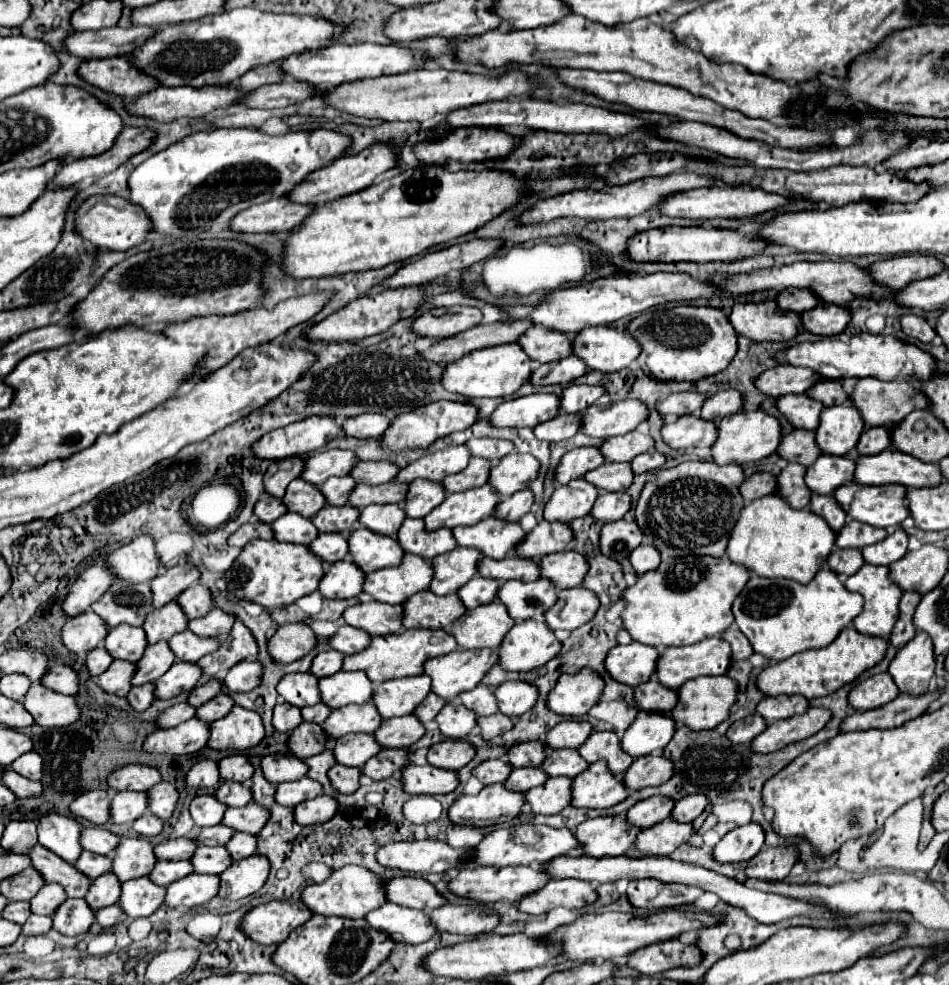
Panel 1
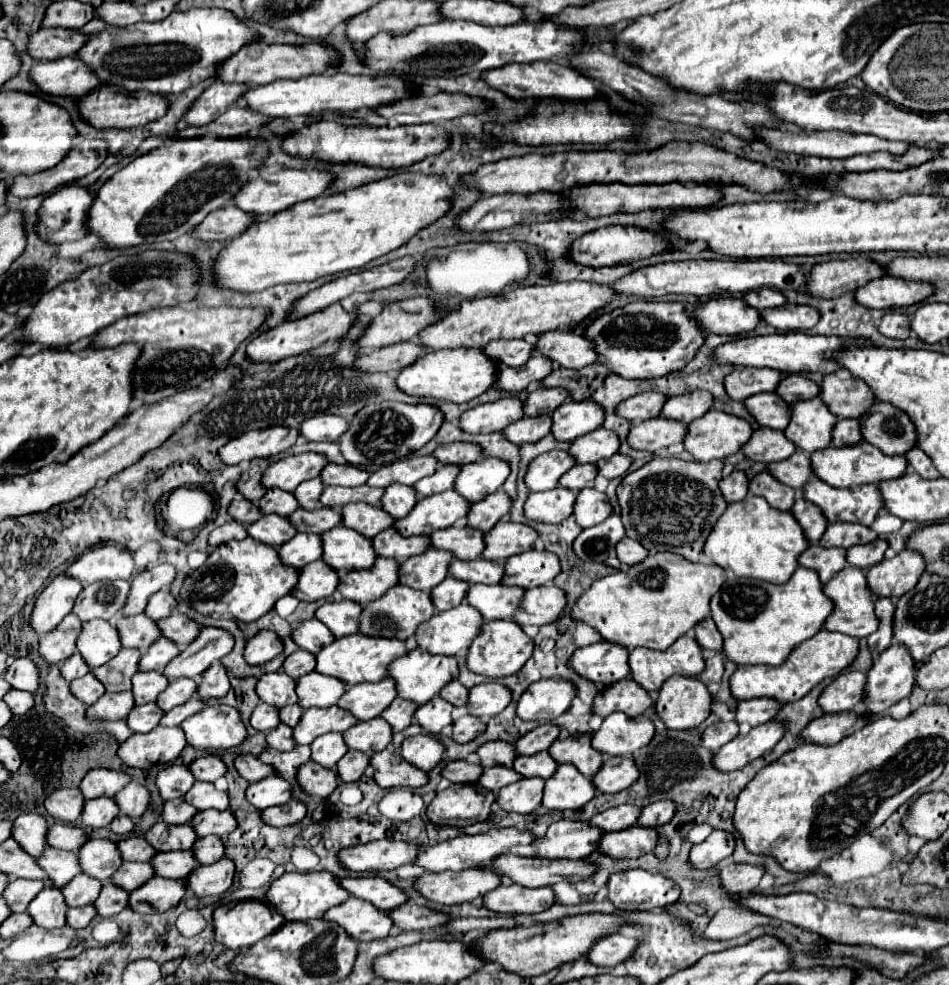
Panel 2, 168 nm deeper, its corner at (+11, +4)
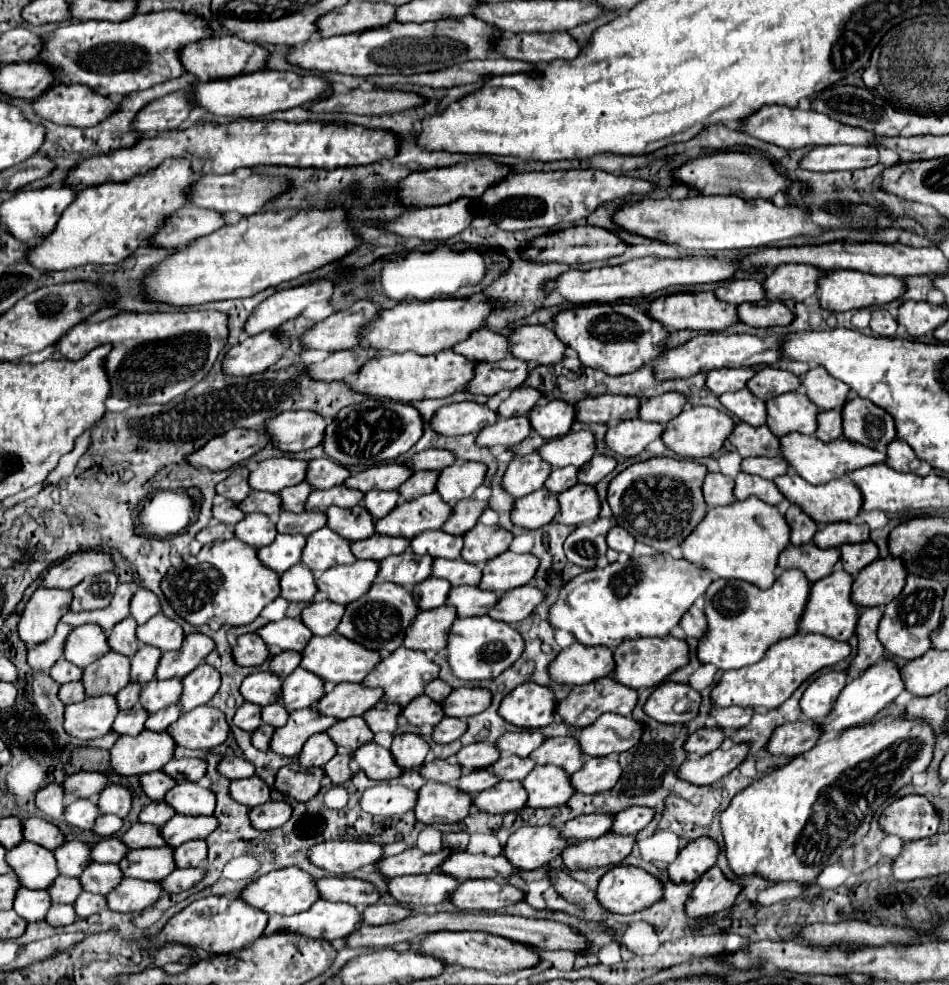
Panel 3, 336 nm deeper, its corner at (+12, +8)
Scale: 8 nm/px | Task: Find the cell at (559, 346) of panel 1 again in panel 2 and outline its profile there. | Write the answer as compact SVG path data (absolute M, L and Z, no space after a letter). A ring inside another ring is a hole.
M497 339L483 347L483 353L501 365L507 367L521 367L533 353L533 345L525 339Z

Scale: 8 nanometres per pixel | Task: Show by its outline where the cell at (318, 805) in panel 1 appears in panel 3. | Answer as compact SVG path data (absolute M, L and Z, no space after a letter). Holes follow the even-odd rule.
M268 801L264 805L250 809L250 821L260 831L270 831L282 827L292 817L292 807L288 801Z

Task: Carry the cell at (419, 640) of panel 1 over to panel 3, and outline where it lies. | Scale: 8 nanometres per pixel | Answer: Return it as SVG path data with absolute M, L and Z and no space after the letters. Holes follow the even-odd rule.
M332 633L326 637L312 637L310 639L306 649L302 651L300 667L304 667L310 673L316 673L326 683L342 683L342 681L362 683L364 677L380 663L380 659L382 657L378 653L364 649L362 645L356 645L354 641L348 641L348 637L340 637L340 633Z

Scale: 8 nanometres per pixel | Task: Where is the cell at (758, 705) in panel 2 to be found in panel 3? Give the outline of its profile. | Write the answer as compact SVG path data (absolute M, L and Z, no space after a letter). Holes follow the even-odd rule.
M734 705L734 707L724 707L724 709L720 709L720 707L712 709L712 717L716 719L718 727L722 727L722 729L726 729L726 727L740 729L740 727L748 725L752 715L754 715L752 707L736 707Z

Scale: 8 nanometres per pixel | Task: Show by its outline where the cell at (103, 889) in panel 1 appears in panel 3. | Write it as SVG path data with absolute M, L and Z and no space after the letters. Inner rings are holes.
M56 877L48 893L52 897L52 903L74 903L76 897L82 893L82 889L76 877Z

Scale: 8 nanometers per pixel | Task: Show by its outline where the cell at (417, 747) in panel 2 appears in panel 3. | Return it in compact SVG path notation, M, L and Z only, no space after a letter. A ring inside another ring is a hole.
M404 733L404 735L394 735L390 753L394 755L396 763L402 769L418 769L426 755L430 751L430 745L416 733Z

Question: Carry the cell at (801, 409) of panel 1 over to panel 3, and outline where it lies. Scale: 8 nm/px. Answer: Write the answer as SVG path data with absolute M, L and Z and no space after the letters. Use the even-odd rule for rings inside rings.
M746 389L734 391L734 393L724 393L724 395L720 395L720 401L740 421L744 421L748 425L766 425L766 417L768 417L766 401L752 397L752 393L748 393Z

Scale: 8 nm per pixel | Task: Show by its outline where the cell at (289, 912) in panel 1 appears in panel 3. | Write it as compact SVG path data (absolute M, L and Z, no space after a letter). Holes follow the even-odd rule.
M206 897L192 901L186 909L174 915L160 933L158 943L178 941L206 953L232 953L236 949L248 947L252 941L262 937L266 923L268 923L268 913L252 909L252 905L248 905L246 901L228 897Z

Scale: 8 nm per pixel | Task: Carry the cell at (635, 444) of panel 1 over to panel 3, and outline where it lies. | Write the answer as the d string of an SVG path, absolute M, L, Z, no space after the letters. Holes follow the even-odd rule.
M574 431L564 437L556 437L538 451L544 461L556 467L580 467L586 465L596 455L596 439L592 431Z

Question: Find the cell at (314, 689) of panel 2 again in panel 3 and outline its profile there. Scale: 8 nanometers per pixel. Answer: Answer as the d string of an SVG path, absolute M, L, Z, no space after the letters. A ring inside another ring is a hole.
M296 667L294 673L284 679L280 699L288 711L296 711L304 707L314 707L324 693L324 679Z

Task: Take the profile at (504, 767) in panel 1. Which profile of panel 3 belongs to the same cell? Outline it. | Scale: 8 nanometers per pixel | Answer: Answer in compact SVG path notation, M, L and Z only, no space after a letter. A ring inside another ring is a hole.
M434 759L430 763L424 763L420 767L420 775L428 781L436 781L436 783L448 783L448 785L456 785L458 777L462 777L460 767L456 765L456 761L448 761L448 759Z

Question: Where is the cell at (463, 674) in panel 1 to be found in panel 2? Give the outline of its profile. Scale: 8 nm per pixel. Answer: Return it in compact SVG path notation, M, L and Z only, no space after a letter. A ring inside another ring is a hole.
M413 649L407 655L389 663L387 675L395 681L397 697L407 699L407 701L415 701L417 705L423 705L423 703L431 701L441 691L441 687L445 687L449 681L457 679L457 661L455 661L455 657L429 655L421 649Z

